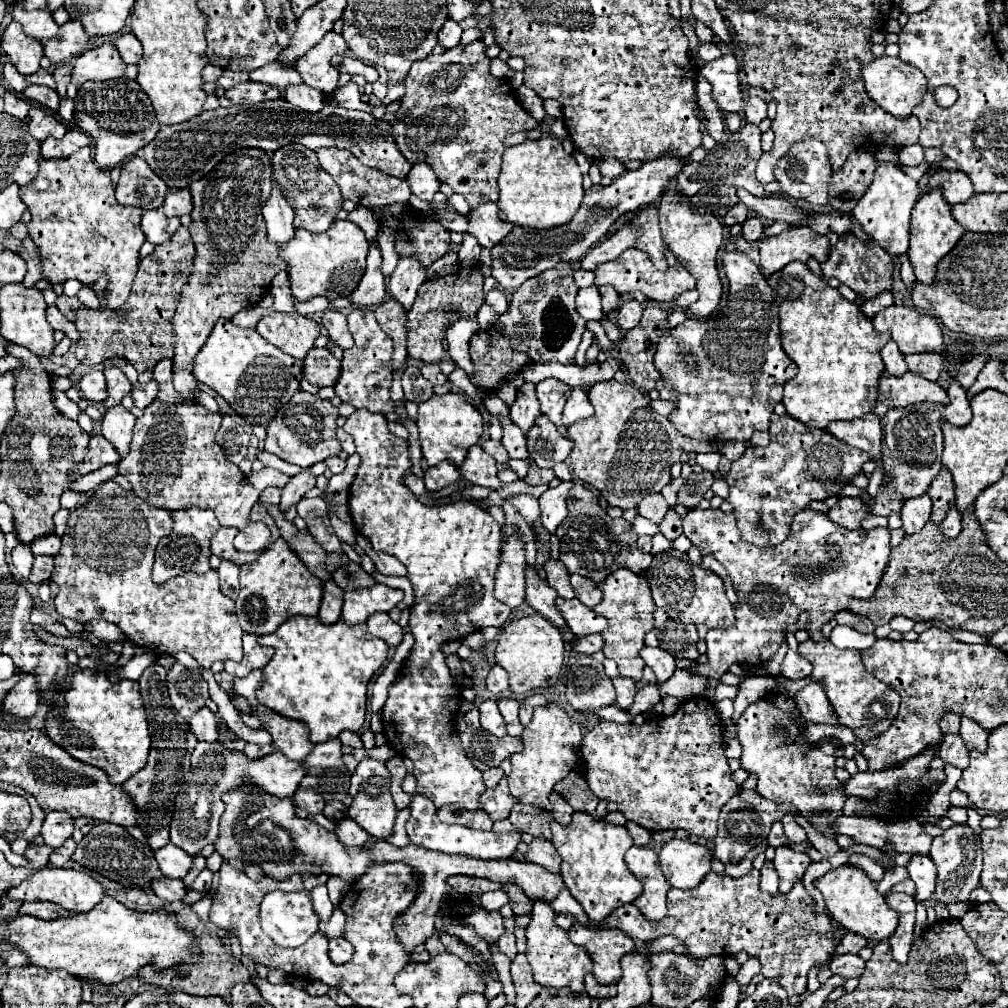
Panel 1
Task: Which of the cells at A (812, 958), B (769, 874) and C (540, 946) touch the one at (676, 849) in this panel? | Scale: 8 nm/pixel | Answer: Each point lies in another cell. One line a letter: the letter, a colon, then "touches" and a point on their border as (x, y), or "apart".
A: touches (693, 888)
B: apart
C: apart

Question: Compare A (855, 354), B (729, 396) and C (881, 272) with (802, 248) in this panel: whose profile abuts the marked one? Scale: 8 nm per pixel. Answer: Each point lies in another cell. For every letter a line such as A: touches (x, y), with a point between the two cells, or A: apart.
A: touches (787, 264)
B: touches (762, 272)
C: touches (827, 256)

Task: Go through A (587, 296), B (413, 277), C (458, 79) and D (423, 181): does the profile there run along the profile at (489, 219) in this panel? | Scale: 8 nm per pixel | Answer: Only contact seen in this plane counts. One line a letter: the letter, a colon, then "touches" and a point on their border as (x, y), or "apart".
A: apart
B: apart
C: touches (482, 203)
D: apart

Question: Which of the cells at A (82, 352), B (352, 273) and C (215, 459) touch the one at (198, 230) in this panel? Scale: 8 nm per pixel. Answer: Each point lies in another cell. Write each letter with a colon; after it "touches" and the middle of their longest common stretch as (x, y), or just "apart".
A: touches (182, 289)
B: touches (283, 259)
C: touches (173, 384)

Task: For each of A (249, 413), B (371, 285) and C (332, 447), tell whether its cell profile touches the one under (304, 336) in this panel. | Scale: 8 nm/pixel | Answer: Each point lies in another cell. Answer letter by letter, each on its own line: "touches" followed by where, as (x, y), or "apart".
A: touches (267, 340)
B: apart
C: apart

